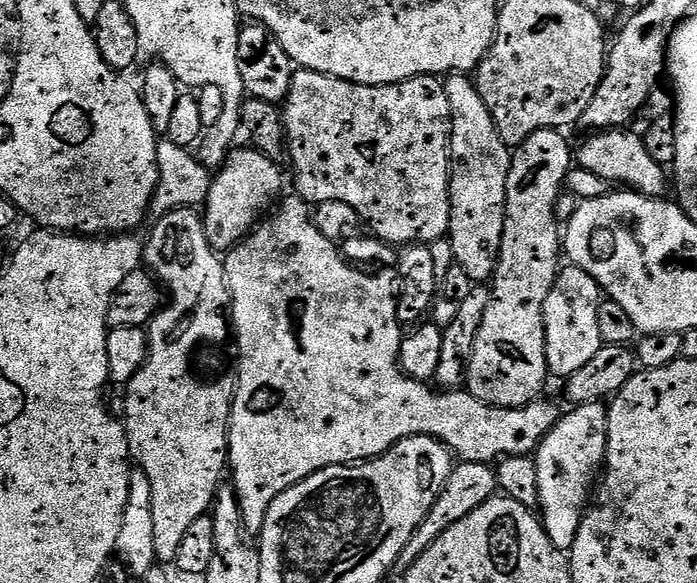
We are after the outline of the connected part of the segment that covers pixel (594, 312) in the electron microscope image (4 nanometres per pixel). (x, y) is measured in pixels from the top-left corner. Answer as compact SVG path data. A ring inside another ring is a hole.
M575 266L561 267L544 307L544 341L546 362L553 377L567 378L574 370L582 370L604 343L598 334L598 306L602 289L596 279Z

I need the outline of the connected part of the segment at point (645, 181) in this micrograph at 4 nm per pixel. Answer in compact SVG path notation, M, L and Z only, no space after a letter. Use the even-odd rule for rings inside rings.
M614 128L611 132L597 132L595 134L589 135L587 138L588 140L584 140L580 144L580 149L577 147L574 152L574 160L575 163L582 169L582 170L590 170L590 174L598 174L598 178L606 178L613 186L623 186L625 189L631 190L633 192L638 192L642 196L654 196L657 198L663 197L665 195L664 192L667 190L669 191L670 188L670 176L666 173L665 165L659 164L658 162L654 162L654 158L650 158L650 153L646 151L646 146L644 145L644 137L641 135L639 131L637 132L628 132L632 130L625 130L624 128Z

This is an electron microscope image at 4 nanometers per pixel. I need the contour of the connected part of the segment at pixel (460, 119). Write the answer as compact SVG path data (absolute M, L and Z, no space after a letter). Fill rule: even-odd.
M452 74L443 81L446 98L450 98L452 139L450 141L450 226L446 239L453 246L453 258L473 282L488 282L496 275L504 233L506 182L512 165L509 145L498 134L482 94L478 94L473 77Z

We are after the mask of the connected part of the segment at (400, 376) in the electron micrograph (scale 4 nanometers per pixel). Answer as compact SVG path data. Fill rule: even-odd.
M295 194L289 196L289 200L281 199L275 211L263 222L257 223L256 227L223 257L224 276L228 279L228 292L232 296L230 315L238 349L238 363L235 365L236 393L232 399L232 413L228 423L228 468L230 480L232 476L230 484L240 507L240 518L244 523L245 533L260 533L270 502L274 502L278 494L302 482L310 474L335 464L358 464L365 460L374 460L383 452L391 450L399 440L411 436L433 436L448 448L453 457L463 462L492 464L506 456L532 456L544 435L559 422L561 409L556 409L550 401L544 400L545 398L537 398L523 408L499 408L474 398L467 390L437 390L431 383L407 376L400 368L402 325L396 316L397 273L392 270L363 272L365 270L363 267L349 263L338 247L337 241L326 238L326 235L318 230L313 220L313 209L308 201L300 199Z

